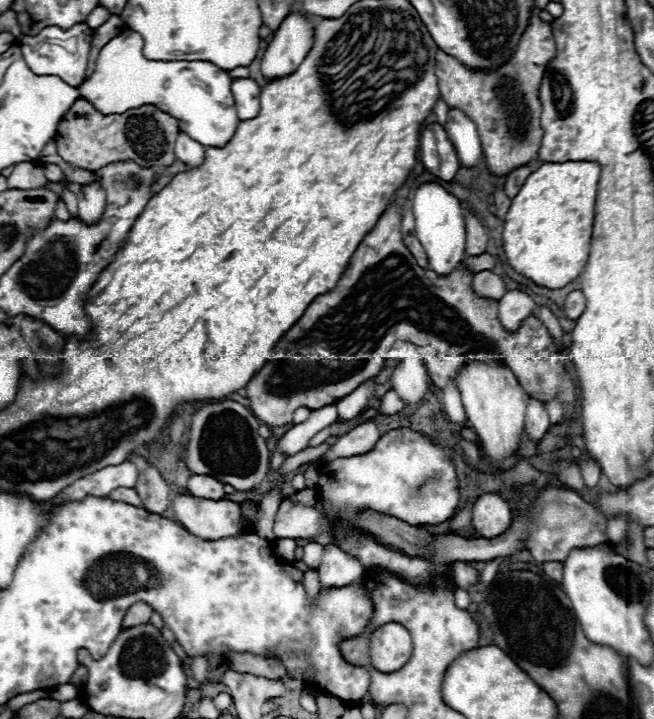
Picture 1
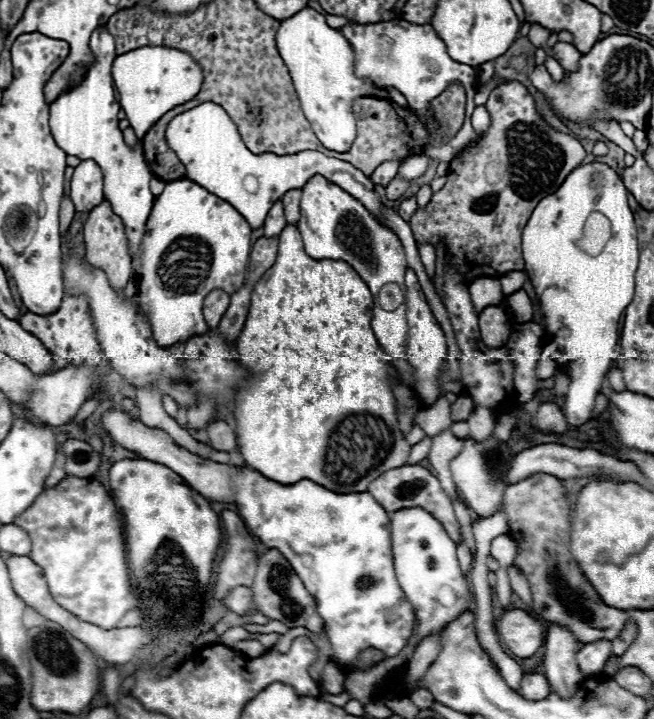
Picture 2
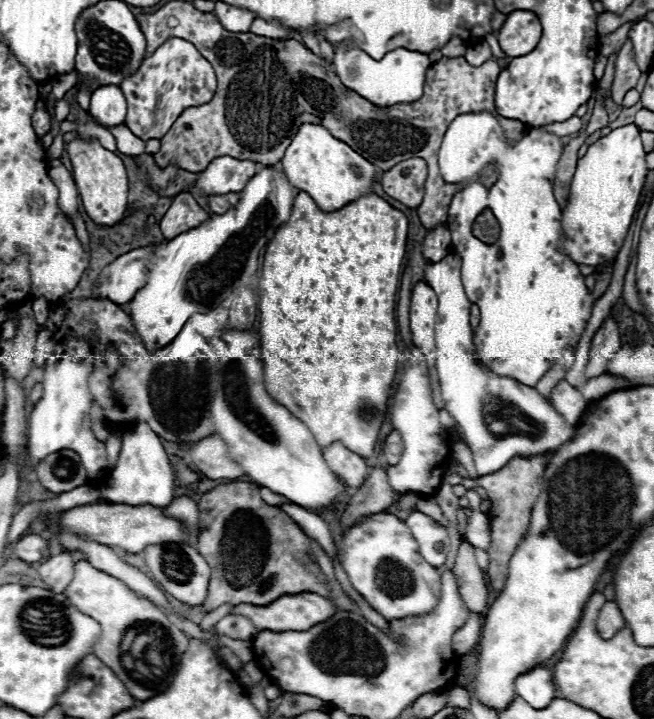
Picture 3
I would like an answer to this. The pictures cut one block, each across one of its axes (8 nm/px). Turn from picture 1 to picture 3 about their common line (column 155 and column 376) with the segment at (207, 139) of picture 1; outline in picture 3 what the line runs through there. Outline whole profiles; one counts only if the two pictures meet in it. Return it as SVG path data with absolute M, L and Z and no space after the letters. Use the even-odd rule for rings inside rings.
M344 40L334 48L334 70L338 78L342 80L344 86L352 88L360 96L364 96L368 102L376 106L392 106L400 102L414 102L422 96L422 86L424 86L424 74L426 68L430 66L430 60L426 54L396 48L392 52L386 52L384 58L374 60L360 48L348 48L354 44L352 40Z

